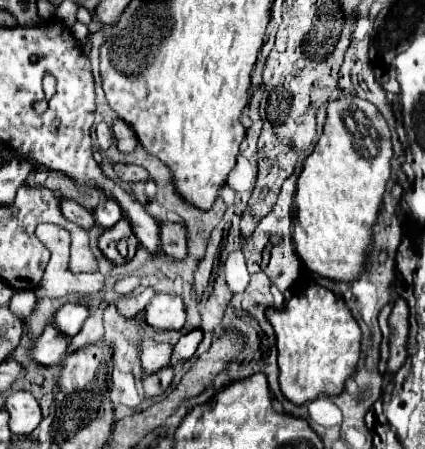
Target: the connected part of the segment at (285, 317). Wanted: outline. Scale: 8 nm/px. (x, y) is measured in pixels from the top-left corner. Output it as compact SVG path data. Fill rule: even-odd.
M296 283L292 287L292 299L284 305L284 309L268 309L268 321L276 331L276 345L278 345L278 367L280 367L280 389L282 393L294 403L304 405L314 401L318 395L340 395L344 391L346 379L350 379L360 361L360 345L362 345L362 331L352 317L350 309L346 307L344 299L334 295L330 289L322 285L304 285Z

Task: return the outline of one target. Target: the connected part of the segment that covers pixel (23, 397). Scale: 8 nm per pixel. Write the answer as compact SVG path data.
M14 391L6 399L12 433L32 433L42 421L42 409L28 391Z

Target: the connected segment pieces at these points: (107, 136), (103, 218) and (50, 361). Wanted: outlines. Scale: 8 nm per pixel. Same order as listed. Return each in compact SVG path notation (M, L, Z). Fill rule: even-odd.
M100 123L96 127L96 137L98 137L98 147L106 151L112 145L112 129L106 123Z
M108 199L106 205L94 209L94 219L96 219L98 225L104 227L104 229L114 227L122 217L124 217L124 213L122 213L118 201L114 201L114 199Z
M46 325L42 337L36 341L32 357L42 365L60 365L64 357L68 355L70 337L66 337L62 331L58 331L56 325Z

